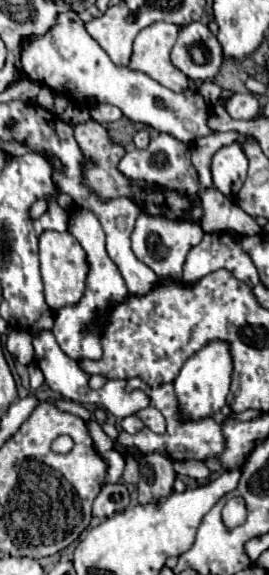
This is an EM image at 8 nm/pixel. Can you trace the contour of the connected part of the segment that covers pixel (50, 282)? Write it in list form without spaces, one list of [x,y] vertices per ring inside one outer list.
[[[46,230],[38,238],[38,246],[46,304],[52,312],[58,312],[62,306],[78,302],[78,298],[82,298],[82,278],[86,278],[86,254],[82,254],[82,246],[78,246],[78,242],[74,242],[74,236],[68,232]]]

